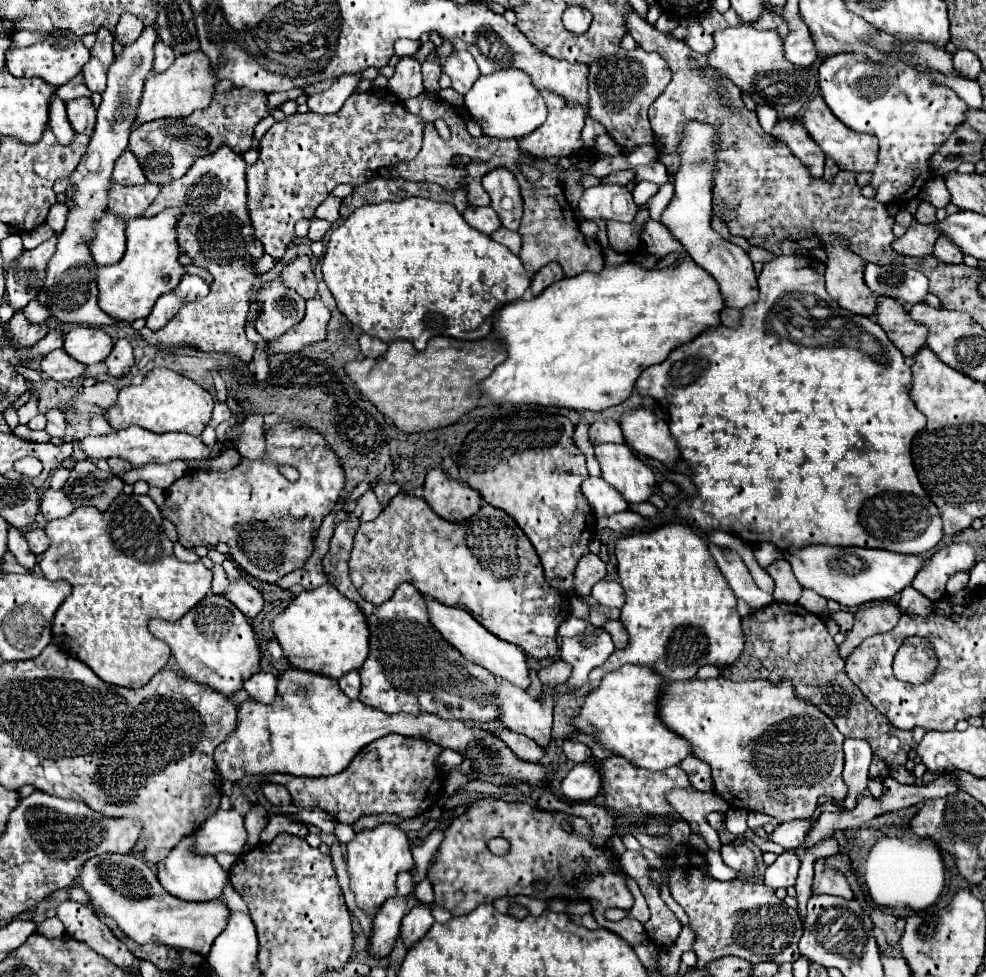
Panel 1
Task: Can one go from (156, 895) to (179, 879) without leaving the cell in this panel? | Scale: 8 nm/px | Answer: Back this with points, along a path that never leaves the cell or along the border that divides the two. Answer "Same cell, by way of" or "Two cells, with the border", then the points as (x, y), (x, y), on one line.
Two cells, with the border (157, 873), (158, 880), (164, 887), (164, 890), (167, 890), (172, 896), (180, 900), (195, 903), (211, 903), (222, 900)

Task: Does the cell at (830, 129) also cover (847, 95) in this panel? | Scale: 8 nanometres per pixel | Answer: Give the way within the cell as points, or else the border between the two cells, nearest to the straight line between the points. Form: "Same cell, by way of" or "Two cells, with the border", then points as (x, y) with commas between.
Two cells, with the border (821, 95), (827, 107), (830, 108), (831, 115), (835, 116), (835, 119), (840, 120), (842, 124), (851, 128), (854, 132), (872, 135)

